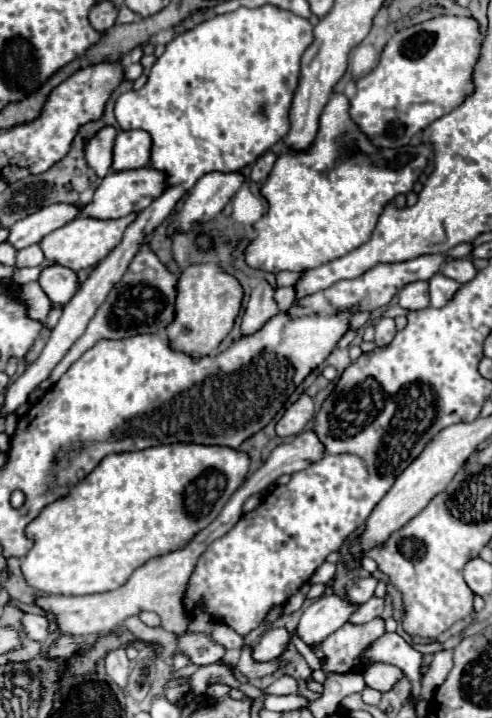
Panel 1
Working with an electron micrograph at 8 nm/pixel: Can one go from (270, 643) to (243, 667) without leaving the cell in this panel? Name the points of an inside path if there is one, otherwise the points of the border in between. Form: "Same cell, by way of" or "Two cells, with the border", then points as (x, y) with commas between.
Two cells, with the border (252, 650), (251, 656), (254, 658), (254, 661), (268, 662), (280, 658)

